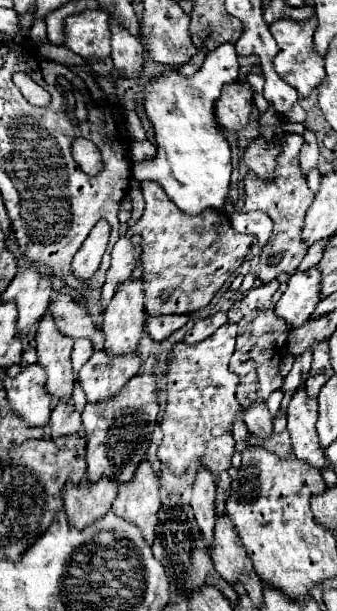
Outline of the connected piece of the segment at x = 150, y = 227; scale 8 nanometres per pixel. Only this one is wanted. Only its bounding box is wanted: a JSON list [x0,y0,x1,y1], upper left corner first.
[129,182,253,316]

